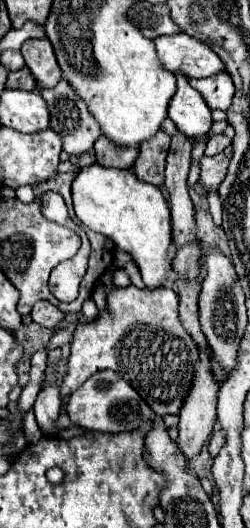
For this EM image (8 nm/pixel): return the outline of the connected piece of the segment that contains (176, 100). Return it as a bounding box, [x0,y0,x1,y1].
[168,71,212,137]

